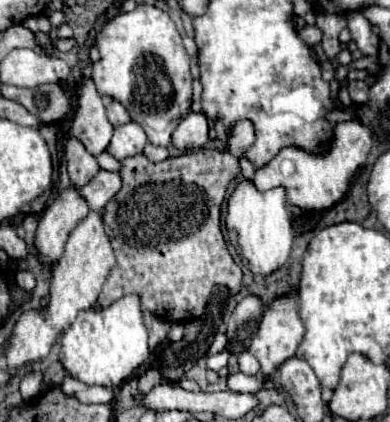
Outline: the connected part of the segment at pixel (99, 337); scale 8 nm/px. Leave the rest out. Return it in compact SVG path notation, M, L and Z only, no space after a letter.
M127 294L107 308L89 308L61 336L61 362L65 370L85 384L117 388L149 360L149 330L143 322L139 294Z

